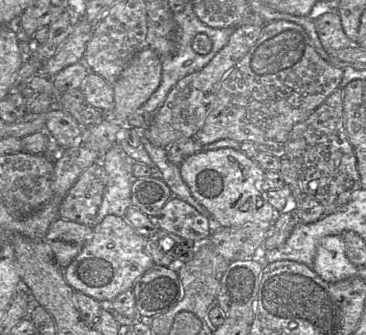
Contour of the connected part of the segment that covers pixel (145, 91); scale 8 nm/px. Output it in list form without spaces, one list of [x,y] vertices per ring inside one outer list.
[[[151,48],[139,52],[113,85],[113,116],[127,126],[128,117],[142,107],[158,89],[162,62]]]

